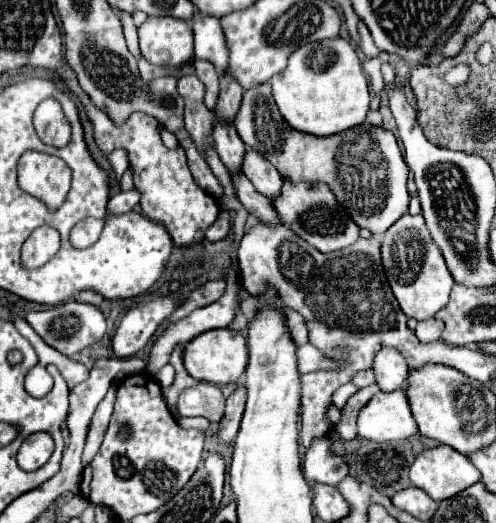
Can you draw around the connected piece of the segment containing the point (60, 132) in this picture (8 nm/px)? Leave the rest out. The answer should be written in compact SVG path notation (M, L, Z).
M47 99L39 105L39 109L35 111L33 123L35 123L35 131L39 139L45 141L47 145L63 147L69 143L71 129L63 117L61 105L55 99Z

